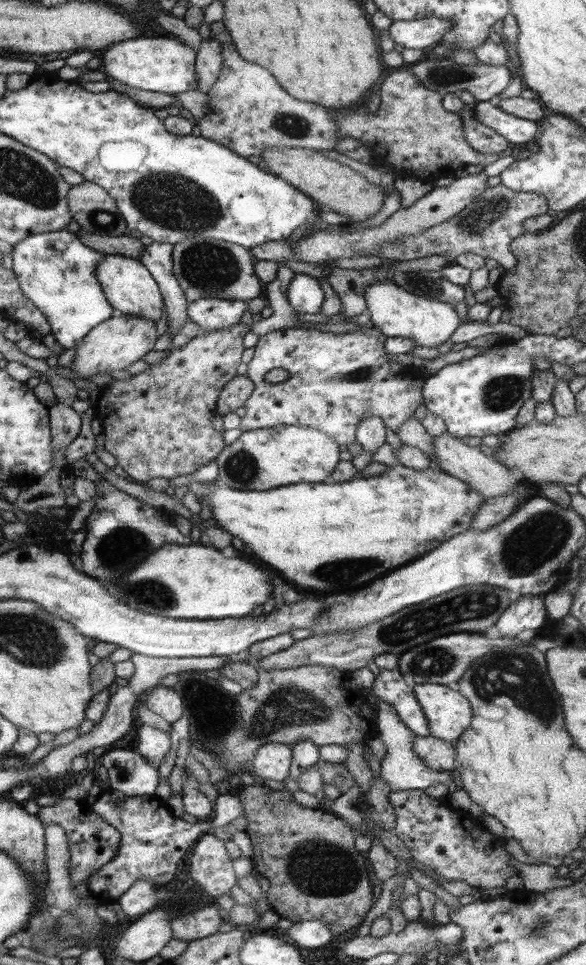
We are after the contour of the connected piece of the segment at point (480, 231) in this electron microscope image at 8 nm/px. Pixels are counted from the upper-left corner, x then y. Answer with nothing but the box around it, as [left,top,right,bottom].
[370,183,548,269]

